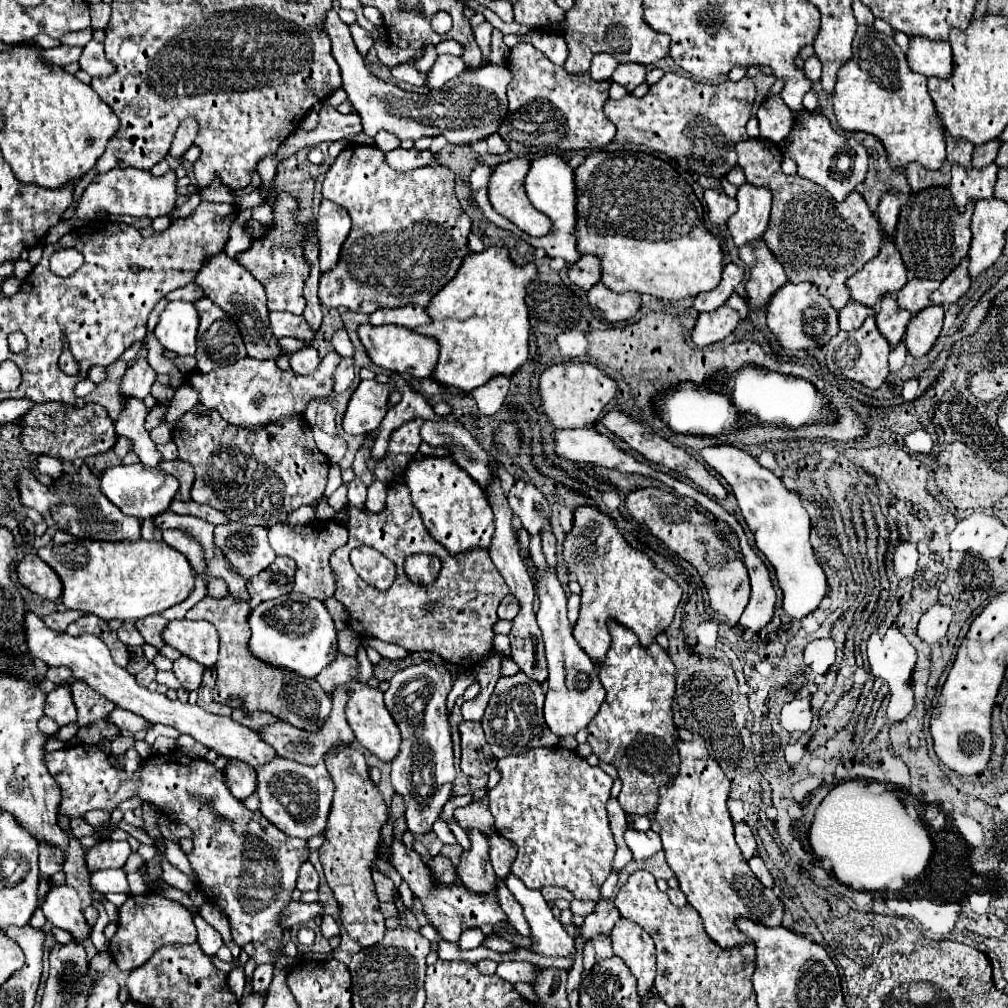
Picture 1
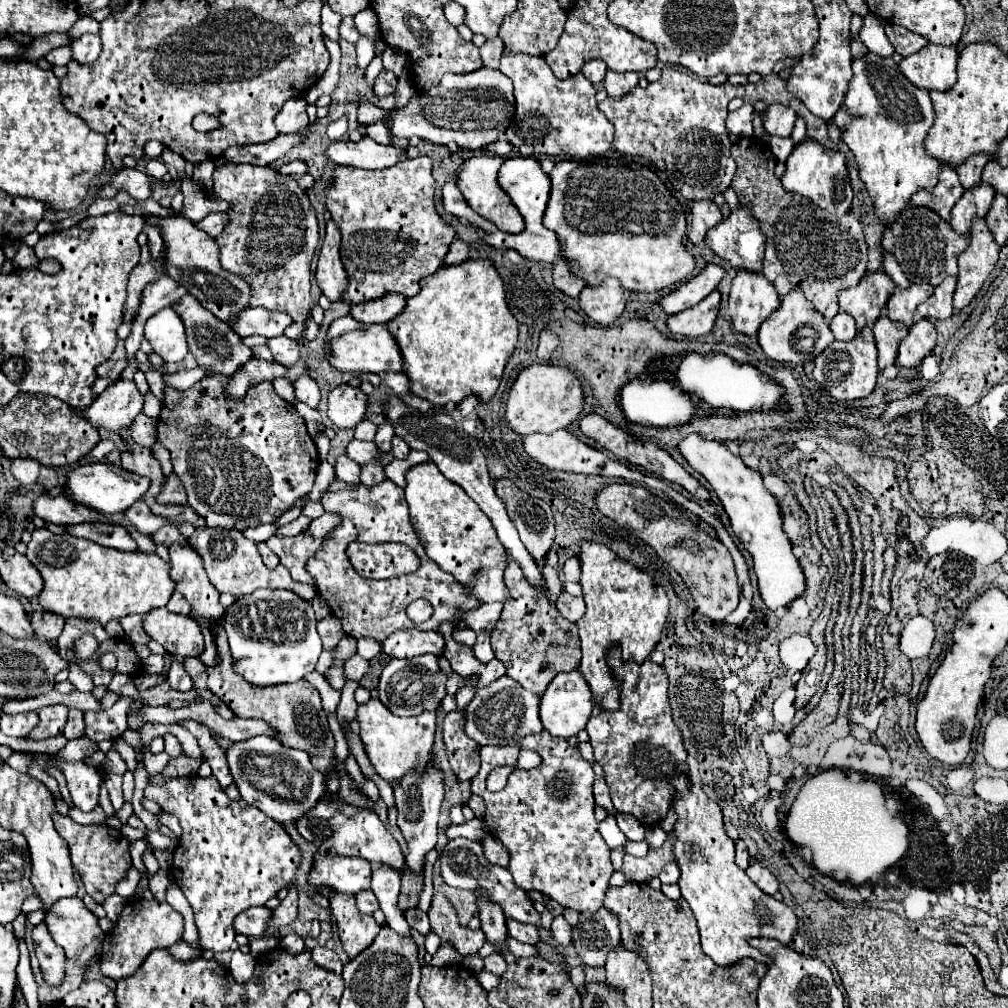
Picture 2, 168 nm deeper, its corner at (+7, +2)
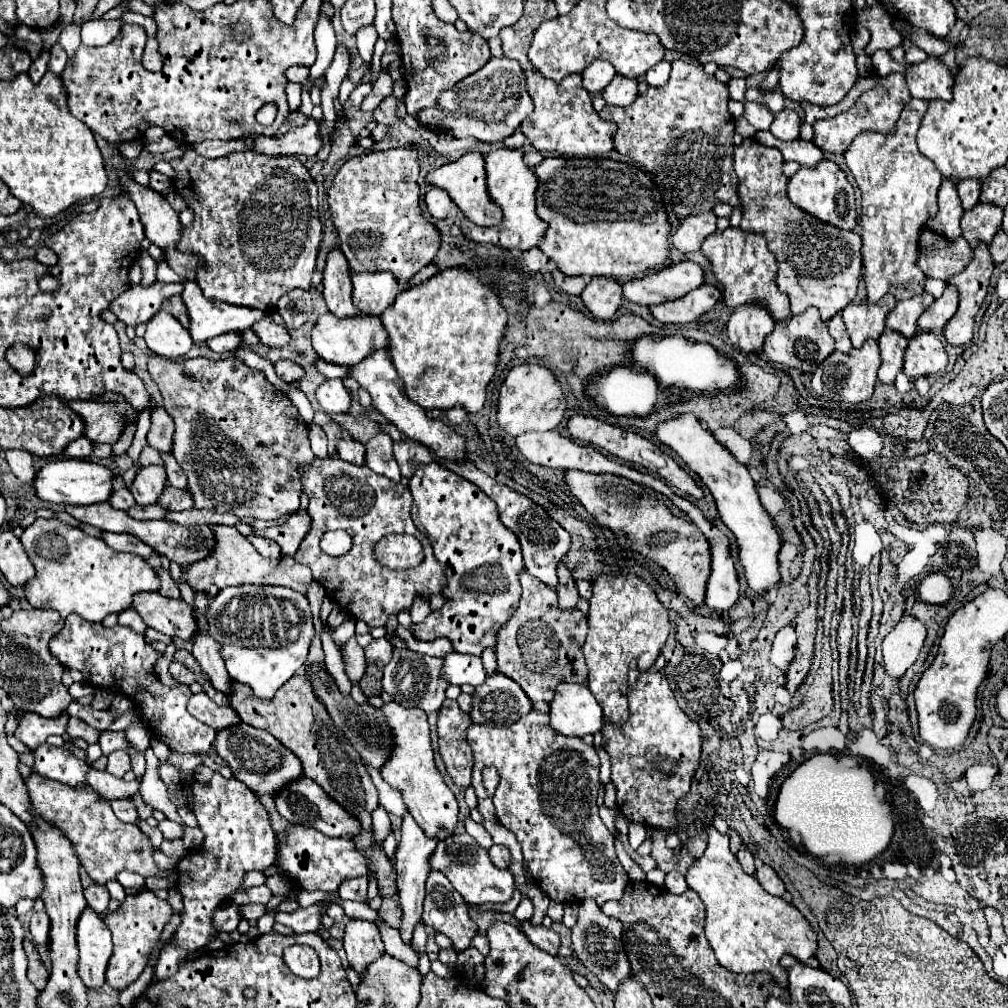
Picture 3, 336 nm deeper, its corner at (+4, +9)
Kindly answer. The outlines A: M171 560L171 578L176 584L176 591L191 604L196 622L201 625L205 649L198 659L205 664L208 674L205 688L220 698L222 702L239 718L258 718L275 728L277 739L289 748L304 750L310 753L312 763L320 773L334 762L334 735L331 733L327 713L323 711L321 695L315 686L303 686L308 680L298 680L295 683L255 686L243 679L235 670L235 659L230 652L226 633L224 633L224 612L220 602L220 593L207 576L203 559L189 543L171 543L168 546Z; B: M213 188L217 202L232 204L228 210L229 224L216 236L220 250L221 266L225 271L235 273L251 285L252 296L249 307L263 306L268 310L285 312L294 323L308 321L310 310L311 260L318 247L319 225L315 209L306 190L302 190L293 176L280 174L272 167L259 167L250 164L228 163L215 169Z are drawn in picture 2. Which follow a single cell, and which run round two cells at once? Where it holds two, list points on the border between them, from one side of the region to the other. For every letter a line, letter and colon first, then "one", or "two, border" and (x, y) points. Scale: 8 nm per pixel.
A: two, border (223, 617), (210, 622), (206, 626), (212, 635), (216, 651), (214, 663), (206, 667)
B: one

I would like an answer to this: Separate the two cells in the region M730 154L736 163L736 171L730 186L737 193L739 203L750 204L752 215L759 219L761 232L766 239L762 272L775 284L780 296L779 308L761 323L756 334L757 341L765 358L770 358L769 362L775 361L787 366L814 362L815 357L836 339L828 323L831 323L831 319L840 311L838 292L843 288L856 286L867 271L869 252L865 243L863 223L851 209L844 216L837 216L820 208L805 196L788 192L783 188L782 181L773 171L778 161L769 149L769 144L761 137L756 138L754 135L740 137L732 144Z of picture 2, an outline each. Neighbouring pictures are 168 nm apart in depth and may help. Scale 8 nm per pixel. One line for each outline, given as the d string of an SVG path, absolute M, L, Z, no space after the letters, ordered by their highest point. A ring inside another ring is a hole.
M754 135L740 137L732 144L730 154L736 163L736 171L730 186L737 193L739 203L750 204L752 215L759 219L761 232L766 239L762 272L771 283L775 284L780 297L786 296L795 287L801 288L807 300L810 300L813 307L823 314L828 323L831 323L831 319L840 311L838 292L843 288L856 286L867 271L869 252L865 243L863 223L859 216L856 216L851 209L844 216L837 216L820 208L805 196L788 192L783 188L782 181L773 171L778 161L769 149L769 144L761 137L756 138Z
M799 287L789 291L786 296L780 297L779 308L776 308L771 316L761 323L756 336L765 358L770 358L769 362L775 361L787 366L814 362L815 357L836 339L826 318L813 307L812 302L807 300Z

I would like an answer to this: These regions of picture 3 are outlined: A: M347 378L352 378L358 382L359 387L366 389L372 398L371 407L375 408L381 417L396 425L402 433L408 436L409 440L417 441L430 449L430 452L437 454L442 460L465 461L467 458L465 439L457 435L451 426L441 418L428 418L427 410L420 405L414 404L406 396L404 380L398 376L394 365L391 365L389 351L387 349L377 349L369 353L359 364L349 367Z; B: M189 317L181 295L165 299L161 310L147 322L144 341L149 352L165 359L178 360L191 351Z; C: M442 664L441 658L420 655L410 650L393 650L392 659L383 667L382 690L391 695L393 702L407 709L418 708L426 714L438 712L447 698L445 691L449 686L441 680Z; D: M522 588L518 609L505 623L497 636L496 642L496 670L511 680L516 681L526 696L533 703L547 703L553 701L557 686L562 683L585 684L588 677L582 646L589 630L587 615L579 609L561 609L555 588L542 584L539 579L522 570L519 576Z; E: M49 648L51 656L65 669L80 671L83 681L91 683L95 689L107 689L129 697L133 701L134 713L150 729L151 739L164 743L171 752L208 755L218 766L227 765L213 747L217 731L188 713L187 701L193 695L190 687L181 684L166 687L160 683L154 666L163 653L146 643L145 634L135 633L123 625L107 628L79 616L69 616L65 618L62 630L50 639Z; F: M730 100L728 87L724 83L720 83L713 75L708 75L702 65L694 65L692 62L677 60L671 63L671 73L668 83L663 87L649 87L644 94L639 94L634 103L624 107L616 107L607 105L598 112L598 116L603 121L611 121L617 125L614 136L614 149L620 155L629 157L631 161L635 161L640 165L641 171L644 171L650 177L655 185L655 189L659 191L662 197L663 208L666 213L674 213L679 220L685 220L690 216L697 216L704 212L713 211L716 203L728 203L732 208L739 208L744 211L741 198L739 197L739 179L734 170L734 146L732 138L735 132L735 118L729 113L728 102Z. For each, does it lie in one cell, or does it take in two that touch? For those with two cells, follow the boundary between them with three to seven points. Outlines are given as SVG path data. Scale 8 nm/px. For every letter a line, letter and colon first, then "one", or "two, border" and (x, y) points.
A: one
B: two, border (160, 310), (168, 312), (187, 328)
C: one
D: one
E: one
F: one

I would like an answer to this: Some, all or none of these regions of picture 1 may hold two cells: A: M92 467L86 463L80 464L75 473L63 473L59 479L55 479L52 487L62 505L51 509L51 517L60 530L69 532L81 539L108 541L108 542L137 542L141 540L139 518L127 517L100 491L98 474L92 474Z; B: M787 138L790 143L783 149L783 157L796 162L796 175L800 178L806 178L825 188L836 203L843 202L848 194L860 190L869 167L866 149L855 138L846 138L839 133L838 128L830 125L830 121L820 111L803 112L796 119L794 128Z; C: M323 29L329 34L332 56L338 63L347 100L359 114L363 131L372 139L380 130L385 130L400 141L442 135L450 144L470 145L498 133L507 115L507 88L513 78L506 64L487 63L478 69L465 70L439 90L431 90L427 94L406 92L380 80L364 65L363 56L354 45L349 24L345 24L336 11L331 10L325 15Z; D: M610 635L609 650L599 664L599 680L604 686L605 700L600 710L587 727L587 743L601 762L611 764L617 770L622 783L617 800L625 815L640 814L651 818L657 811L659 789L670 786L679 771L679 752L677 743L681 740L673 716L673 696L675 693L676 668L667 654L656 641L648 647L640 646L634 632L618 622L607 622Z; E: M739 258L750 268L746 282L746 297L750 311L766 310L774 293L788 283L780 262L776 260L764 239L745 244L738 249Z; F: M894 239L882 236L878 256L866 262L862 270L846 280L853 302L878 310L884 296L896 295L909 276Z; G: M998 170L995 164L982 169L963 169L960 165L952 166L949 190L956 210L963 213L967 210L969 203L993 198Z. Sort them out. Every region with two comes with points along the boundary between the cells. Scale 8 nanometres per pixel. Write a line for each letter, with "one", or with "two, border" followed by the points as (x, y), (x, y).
A: one
B: one
C: one
D: one
E: one
F: one
G: one

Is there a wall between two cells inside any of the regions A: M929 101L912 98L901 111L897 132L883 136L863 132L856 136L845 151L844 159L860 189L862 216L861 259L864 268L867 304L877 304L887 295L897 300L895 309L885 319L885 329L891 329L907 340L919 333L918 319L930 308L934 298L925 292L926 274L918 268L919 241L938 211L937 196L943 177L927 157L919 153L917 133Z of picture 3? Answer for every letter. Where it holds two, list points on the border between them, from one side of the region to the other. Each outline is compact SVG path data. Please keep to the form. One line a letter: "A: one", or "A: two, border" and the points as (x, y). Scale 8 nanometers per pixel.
A: two, border (925, 292), (911, 296), (897, 302)

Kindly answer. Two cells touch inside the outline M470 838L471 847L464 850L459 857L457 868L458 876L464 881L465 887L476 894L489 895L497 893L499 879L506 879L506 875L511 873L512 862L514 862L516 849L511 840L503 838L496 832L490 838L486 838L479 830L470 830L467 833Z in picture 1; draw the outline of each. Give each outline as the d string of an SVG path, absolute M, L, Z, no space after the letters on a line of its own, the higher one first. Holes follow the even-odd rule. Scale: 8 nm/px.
M470 830L467 837L470 838L471 847L459 857L459 878L464 881L465 887L476 894L497 893L499 879L490 862L489 838L479 830Z
M495 832L489 838L489 855L498 879L506 879L506 875L511 873L512 862L515 859L515 845L511 840L507 840Z

